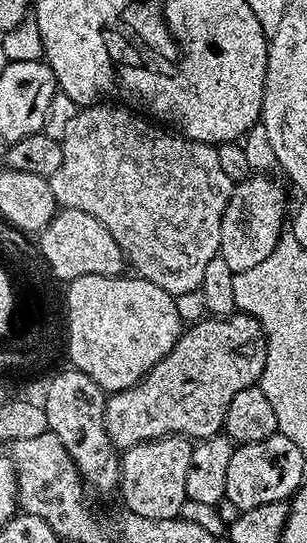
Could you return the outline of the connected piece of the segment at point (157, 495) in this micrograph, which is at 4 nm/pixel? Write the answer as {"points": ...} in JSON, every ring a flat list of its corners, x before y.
{"points":[[163,436,160,440,141,442,137,446,126,449,119,462,118,493,123,494,126,511,136,512,145,518,176,518,189,501,185,482,189,478,189,461,193,459,193,444,186,436]]}

